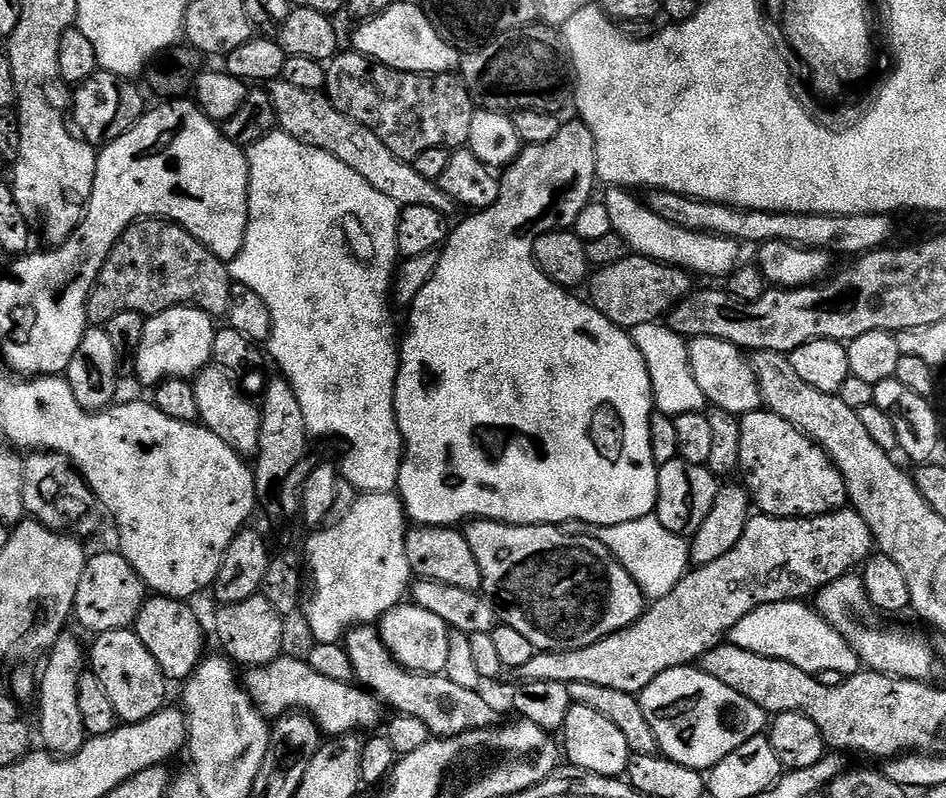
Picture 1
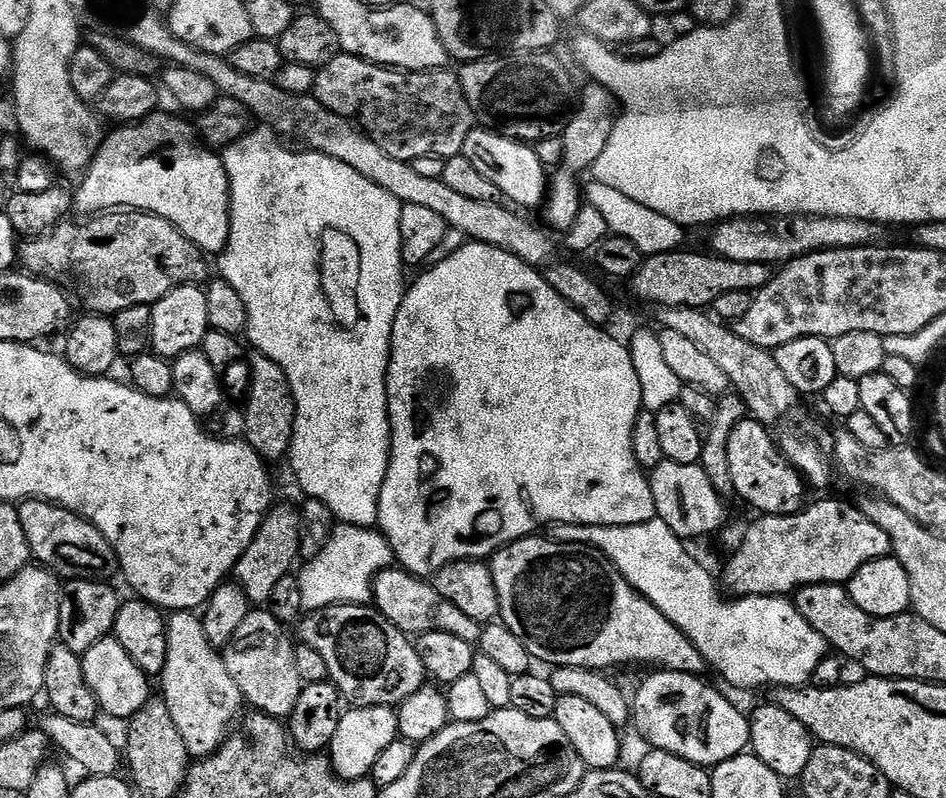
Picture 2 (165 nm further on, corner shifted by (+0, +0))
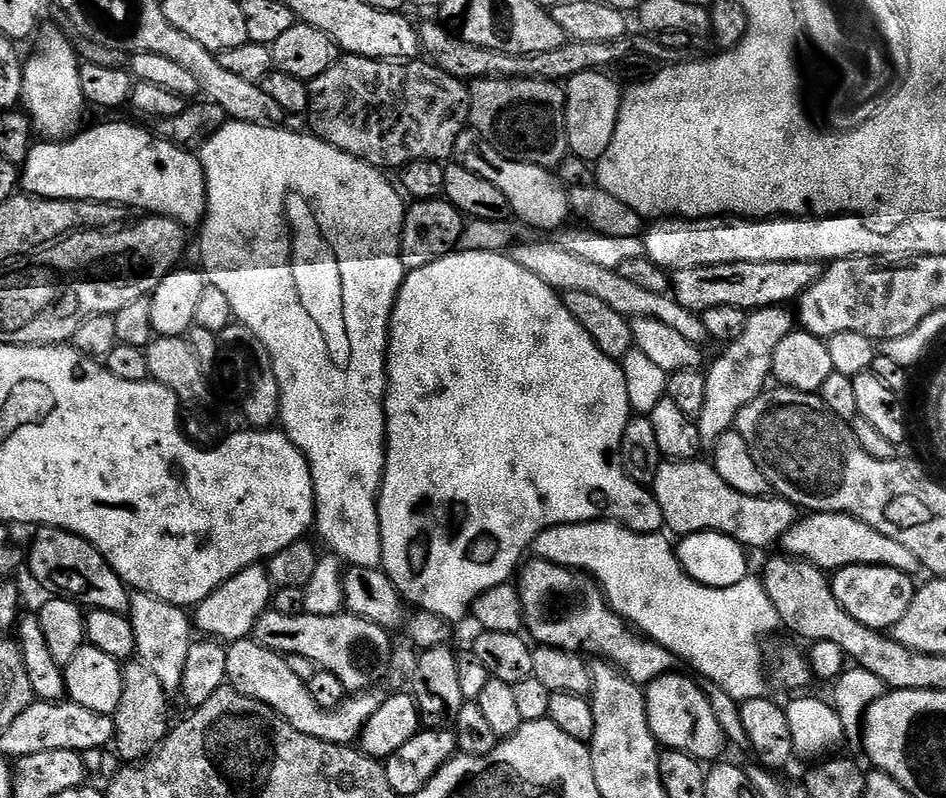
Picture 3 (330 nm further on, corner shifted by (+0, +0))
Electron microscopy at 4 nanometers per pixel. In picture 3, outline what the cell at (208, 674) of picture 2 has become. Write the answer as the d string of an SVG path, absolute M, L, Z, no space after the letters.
M133 591L130 596L130 619L134 626L136 656L154 672L155 677L169 694L180 692L182 670L186 666L186 654L193 642L194 624L183 607L167 604L144 592Z

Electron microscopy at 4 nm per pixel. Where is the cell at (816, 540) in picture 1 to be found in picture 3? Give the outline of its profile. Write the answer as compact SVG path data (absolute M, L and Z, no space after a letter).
M814 512L801 515L795 526L785 534L782 548L787 555L803 558L821 570L869 564L916 574L916 571L921 571L922 568L918 558L914 558L914 554L910 554L910 550L902 546L902 542L894 542L894 538L886 538L886 534L874 530L866 522L841 512Z

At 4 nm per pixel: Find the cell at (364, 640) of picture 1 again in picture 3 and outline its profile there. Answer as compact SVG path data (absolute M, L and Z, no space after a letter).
M271 610L263 612L252 628L251 639L287 658L301 656L310 658L321 672L335 674L342 682L345 693L359 694L369 691L384 676L388 668L388 655L392 648L388 645L389 633L366 618L358 618L347 610L337 616L326 614L278 614Z

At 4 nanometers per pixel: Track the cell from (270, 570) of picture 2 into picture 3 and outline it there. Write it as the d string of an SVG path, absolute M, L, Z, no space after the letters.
M255 564L238 574L234 574L222 586L215 588L201 604L195 605L195 631L221 642L249 639L258 618L263 612L269 611L273 591L274 585L268 577L267 567Z

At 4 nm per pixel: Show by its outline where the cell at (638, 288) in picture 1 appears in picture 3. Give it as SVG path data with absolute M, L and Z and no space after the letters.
M738 262L691 268L675 273L674 295L686 310L701 314L714 306L738 306L745 310L778 308L799 301L800 295L818 282L821 271L821 265L814 262Z

